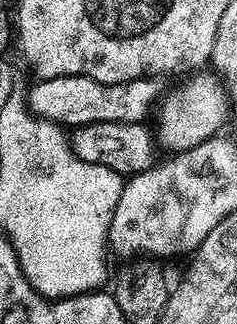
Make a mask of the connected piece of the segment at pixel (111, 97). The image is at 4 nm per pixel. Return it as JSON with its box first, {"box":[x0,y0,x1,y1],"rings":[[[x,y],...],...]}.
{"box":[27,75,161,129],"rings":[[[64,75],[37,79],[34,87],[28,88],[27,101],[34,114],[69,129],[88,123],[145,123],[153,102],[161,95],[161,82],[160,78],[150,77],[126,83],[100,83],[91,77]]]}

